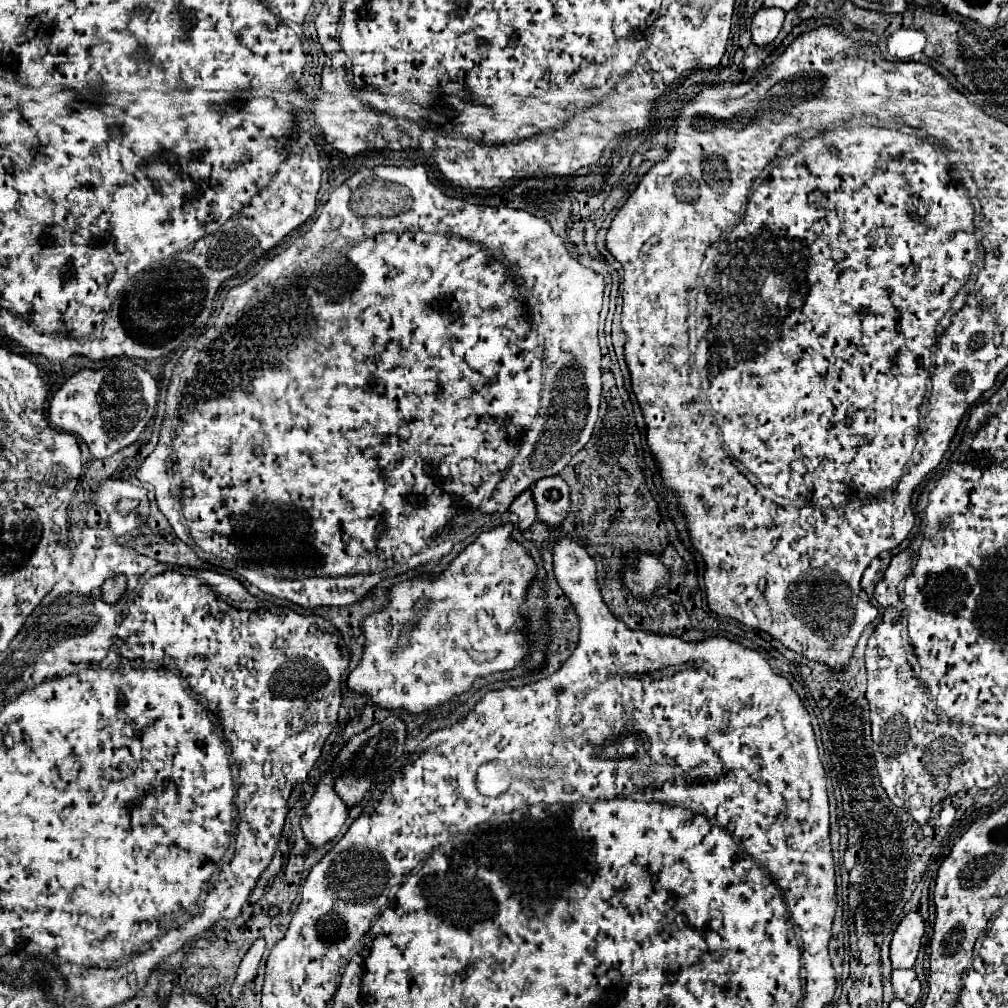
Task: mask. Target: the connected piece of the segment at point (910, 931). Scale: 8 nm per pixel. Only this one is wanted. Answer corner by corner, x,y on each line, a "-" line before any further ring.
910,910
898,924
890,942
892,968
912,968
926,934
926,922
918,910

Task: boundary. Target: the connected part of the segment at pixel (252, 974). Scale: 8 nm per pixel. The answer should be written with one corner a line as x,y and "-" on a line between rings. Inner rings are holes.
258,938
252,948
246,952
246,956
242,958
240,966
238,966
238,974
236,974
236,980
232,984
232,998
242,998
242,990
246,986
246,982
252,982
258,974
258,968
260,968
260,960
262,960
262,954
264,954
264,940

